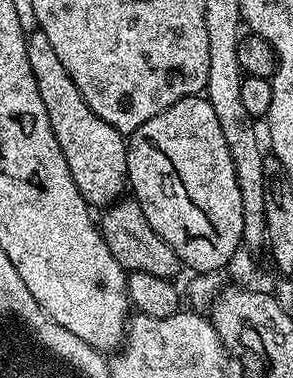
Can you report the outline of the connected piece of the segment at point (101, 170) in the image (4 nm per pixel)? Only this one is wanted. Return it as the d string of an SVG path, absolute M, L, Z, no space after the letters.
M36 29L27 35L27 56L29 69L33 69L33 78L37 80L37 89L41 93L41 102L45 104L45 113L49 113L53 137L57 137L57 145L61 145L61 153L65 153L65 165L69 165L69 173L73 173L73 181L77 181L81 197L85 197L92 208L110 207L124 194L129 183L127 139L113 129L109 121L101 121L101 117L85 105L85 97L81 97L77 85L73 85L73 77L65 73L65 65L61 65L57 52L43 31Z

